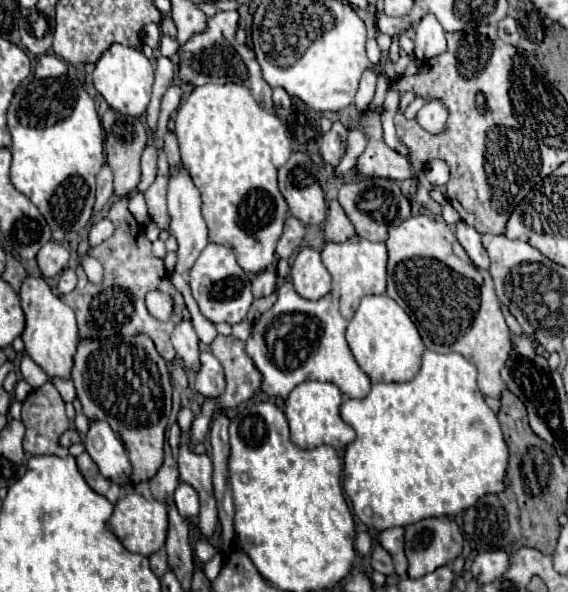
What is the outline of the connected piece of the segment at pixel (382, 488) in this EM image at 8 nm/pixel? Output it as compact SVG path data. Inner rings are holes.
M424 351L420 373L412 381L408 381L408 383L374 383L368 397L344 401L340 407L340 415L356 431L356 439L346 447L346 455L344 455L344 491L352 501L356 517L374 531L384 531L390 527L408 527L408 525L418 523L418 521L428 519L428 517L458 515L460 511L466 511L468 507L472 507L486 493L502 493L504 491L504 471L508 465L508 447L504 443L502 429L500 429L496 415L486 405L482 393L476 387L474 365L458 353Z

